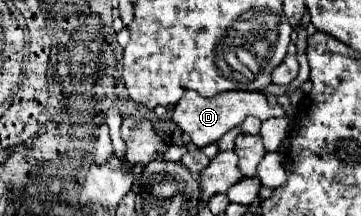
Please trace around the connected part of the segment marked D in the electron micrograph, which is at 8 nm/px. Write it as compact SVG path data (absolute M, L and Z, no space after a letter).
M188 91L174 107L172 121L190 135L196 147L204 147L204 145L216 143L224 133L238 127L248 115L254 115L264 121L270 117L284 117L284 109L280 105L268 107L266 95L260 91L224 91L214 97L202 97L196 91Z

